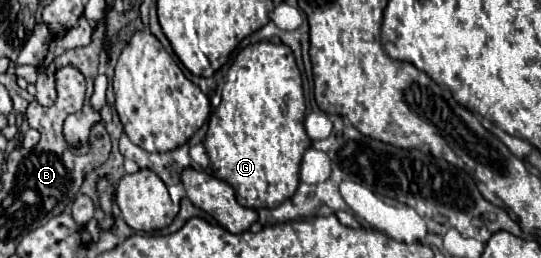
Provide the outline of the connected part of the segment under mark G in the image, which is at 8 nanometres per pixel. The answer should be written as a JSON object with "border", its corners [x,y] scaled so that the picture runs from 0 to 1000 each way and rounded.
{"border":[[[477,163],[440,202],[418,295],[410,395],[394,422],[384,461],[377,574],[388,605],[392,674],[407,698],[418,698],[433,729],[436,775],[447,798],[470,806],[470,814],[510,806],[547,744],[555,705],[551,690],[555,628],[562,589],[577,558],[562,496],[564,426],[555,271],[547,256],[540,194],[529,171]]]}

